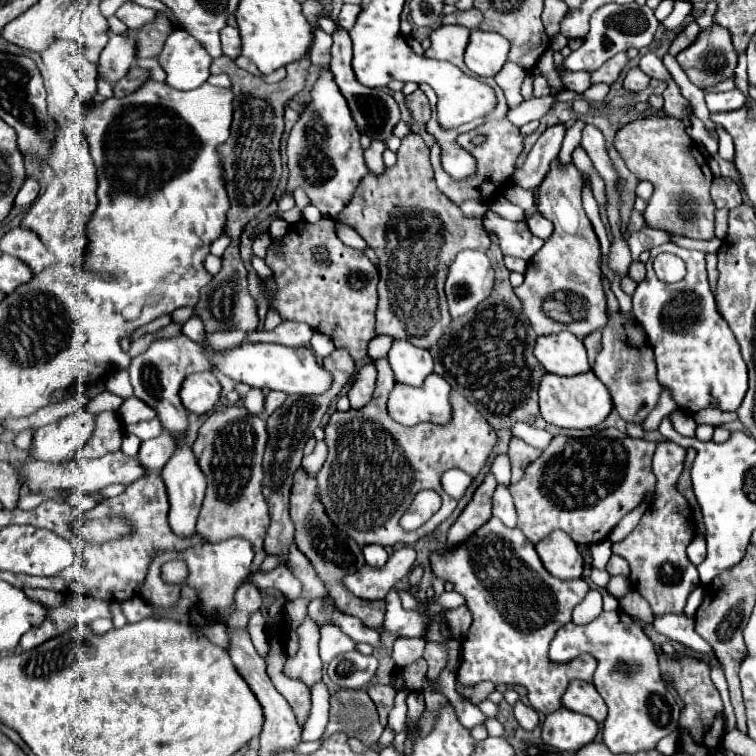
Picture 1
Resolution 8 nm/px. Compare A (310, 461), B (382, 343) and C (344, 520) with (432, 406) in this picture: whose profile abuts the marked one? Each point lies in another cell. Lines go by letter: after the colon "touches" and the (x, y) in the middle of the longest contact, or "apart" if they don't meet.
A: apart
B: apart
C: touches (420, 422)

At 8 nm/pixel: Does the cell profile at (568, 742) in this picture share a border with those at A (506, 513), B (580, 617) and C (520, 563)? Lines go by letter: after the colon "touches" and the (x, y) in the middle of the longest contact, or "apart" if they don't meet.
A: apart
B: apart
C: touches (552, 712)

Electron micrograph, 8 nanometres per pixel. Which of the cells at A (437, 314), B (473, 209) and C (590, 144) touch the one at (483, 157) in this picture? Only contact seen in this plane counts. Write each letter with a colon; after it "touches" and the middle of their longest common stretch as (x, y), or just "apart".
A: touches (441, 190)
B: touches (474, 199)
C: apart

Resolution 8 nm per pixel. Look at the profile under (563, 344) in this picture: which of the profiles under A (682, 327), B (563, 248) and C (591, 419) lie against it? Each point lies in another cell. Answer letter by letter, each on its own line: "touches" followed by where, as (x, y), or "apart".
A: apart
B: touches (563, 330)
C: touches (568, 375)

